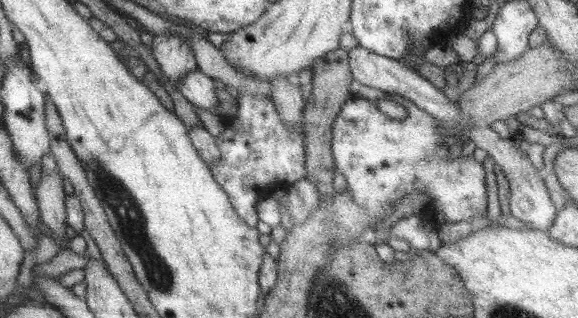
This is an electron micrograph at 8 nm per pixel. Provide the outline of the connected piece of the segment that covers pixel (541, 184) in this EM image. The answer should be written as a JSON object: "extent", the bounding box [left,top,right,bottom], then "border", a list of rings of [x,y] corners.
{"extent":[468,126,557,232],"border":[[[471,126],[468,131],[471,144],[485,149],[488,155],[493,157],[495,163],[501,167],[510,185],[510,211],[513,217],[529,224],[533,230],[547,232],[555,221],[557,209],[549,198],[549,192],[545,187],[544,173],[540,172],[526,155],[517,149],[517,146],[509,139],[503,139],[491,126]]]}

